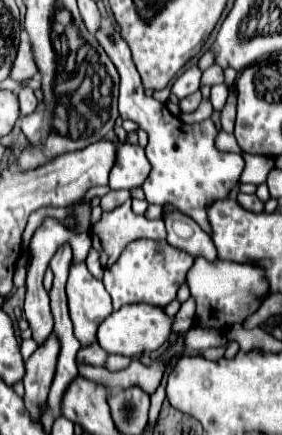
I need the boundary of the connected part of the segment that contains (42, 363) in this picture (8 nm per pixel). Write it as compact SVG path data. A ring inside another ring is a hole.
M52 333L26 359L26 375L22 383L26 387L24 403L32 419L40 417L38 405L48 399L48 387L52 385L52 375L56 375L56 355L60 355L60 343L56 343L56 333Z

